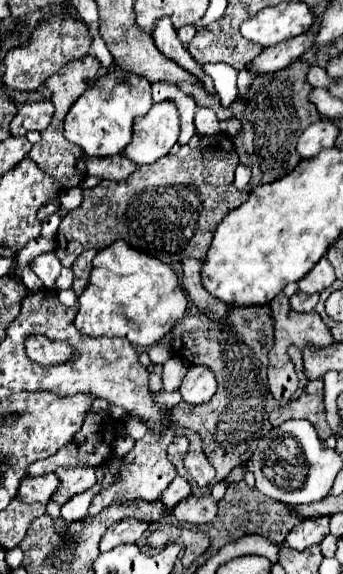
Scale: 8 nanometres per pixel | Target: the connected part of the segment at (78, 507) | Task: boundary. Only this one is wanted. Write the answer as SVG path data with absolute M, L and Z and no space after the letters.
M98 468L98 470L96 470L96 474L98 474L98 484L96 484L92 490L82 492L80 496L74 496L72 500L68 500L68 504L64 504L64 508L62 508L62 518L64 518L66 522L80 522L80 520L84 520L84 518L88 516L90 500L92 500L92 496L94 496L94 494L98 494L98 490L100 490L102 468Z

